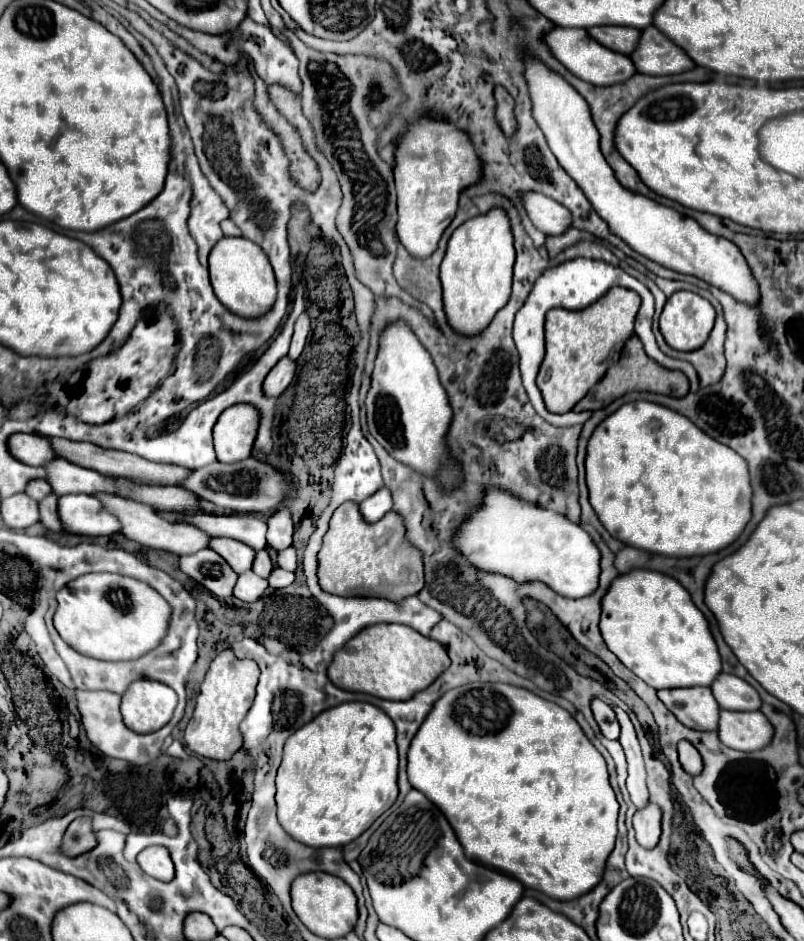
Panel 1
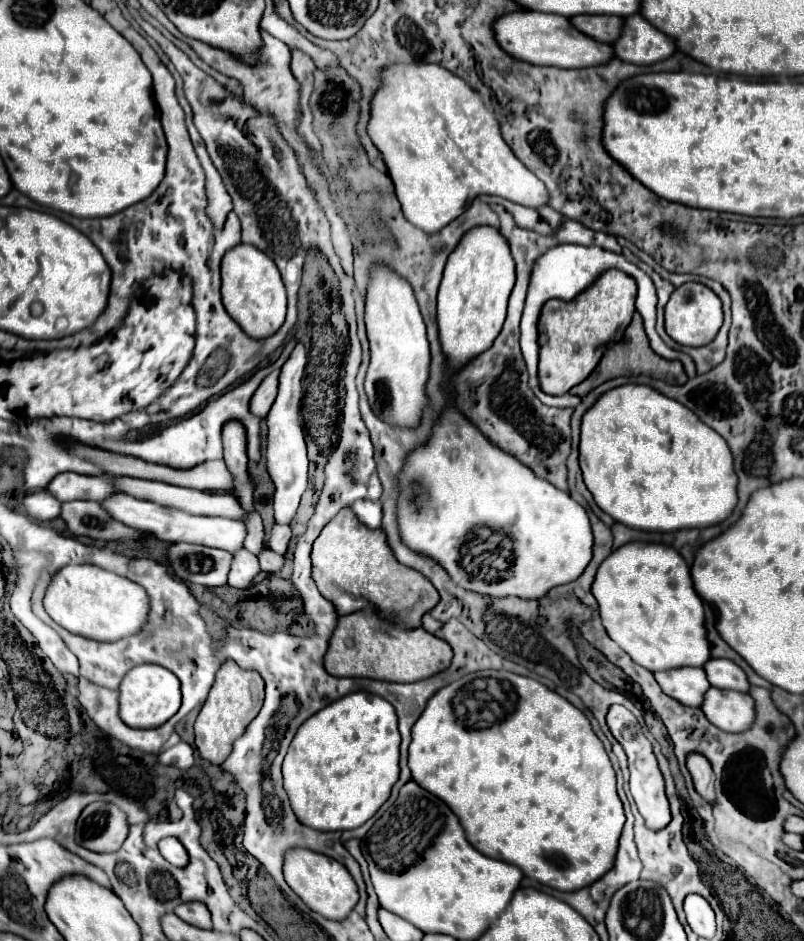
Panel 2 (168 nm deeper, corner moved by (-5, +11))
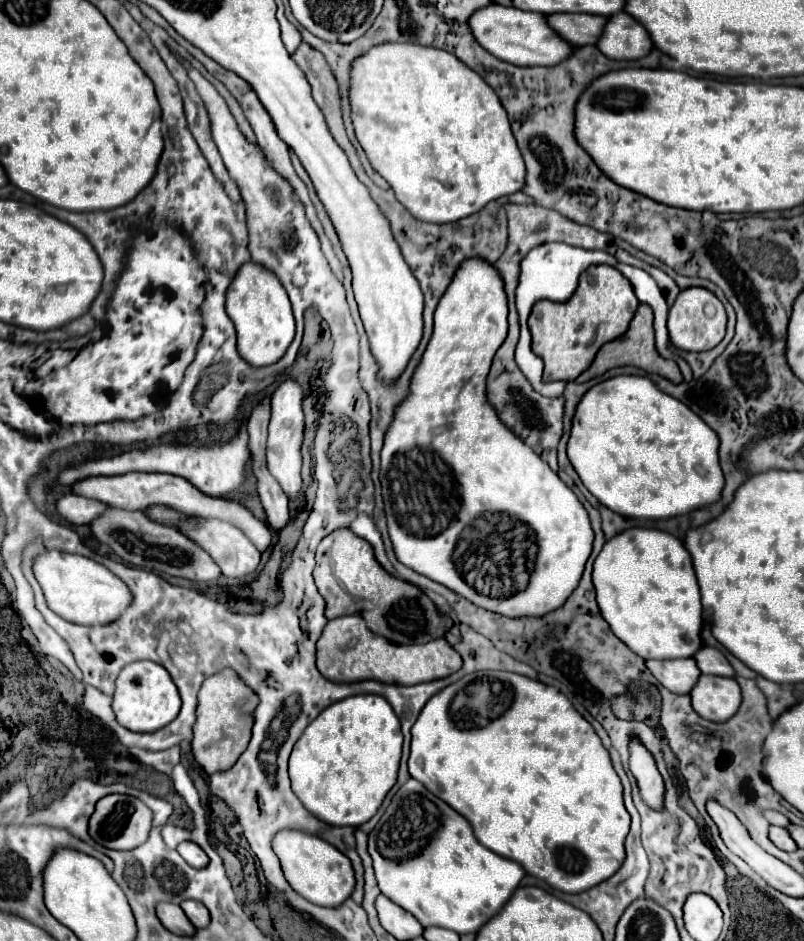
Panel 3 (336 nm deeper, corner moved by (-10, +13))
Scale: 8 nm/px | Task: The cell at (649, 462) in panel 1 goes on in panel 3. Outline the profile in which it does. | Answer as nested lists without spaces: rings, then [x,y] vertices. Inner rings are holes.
[[[617,375],[617,377],[605,379],[597,385],[593,385],[581,397],[581,401],[575,407],[573,427],[571,427],[571,435],[567,441],[567,457],[573,465],[573,469],[577,471],[577,475],[581,477],[583,485],[589,489],[589,493],[593,493],[599,499],[601,505],[609,507],[611,511],[615,511],[623,517],[631,517],[631,519],[667,519],[667,517],[683,515],[683,513],[689,513],[693,509],[699,509],[701,505],[717,501],[719,489],[723,489],[723,473],[719,473],[719,437],[715,437],[715,431],[705,421],[701,421],[699,415],[695,415],[691,409],[687,409],[687,405],[683,405],[675,397],[663,393],[647,377],[639,377],[639,375]]]

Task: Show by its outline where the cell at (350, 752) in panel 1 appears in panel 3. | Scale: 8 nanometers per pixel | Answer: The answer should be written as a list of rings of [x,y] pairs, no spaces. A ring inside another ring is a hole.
[[[353,695],[329,705],[299,737],[289,757],[289,777],[299,801],[329,825],[367,823],[397,781],[401,725],[379,695]]]

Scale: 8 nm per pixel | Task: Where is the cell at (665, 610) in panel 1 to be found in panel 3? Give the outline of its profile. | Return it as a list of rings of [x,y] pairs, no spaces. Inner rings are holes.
[[[631,527],[607,539],[593,563],[593,585],[611,631],[643,659],[693,657],[701,649],[701,597],[691,555],[667,531]]]

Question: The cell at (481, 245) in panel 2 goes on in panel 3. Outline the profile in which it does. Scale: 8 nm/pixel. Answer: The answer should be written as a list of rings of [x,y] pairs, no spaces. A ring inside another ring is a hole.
[[[465,261],[459,273],[455,273],[455,281],[447,287],[447,293],[441,297],[437,311],[435,311],[435,327],[433,335],[425,347],[425,353],[421,357],[421,363],[417,365],[411,383],[409,383],[409,395],[395,407],[393,421],[385,433],[383,447],[381,447],[381,495],[385,501],[385,515],[387,515],[387,529],[389,539],[393,543],[395,557],[403,561],[405,567],[413,569],[415,573],[421,573],[429,577],[431,581],[437,581],[457,593],[459,597],[471,601],[477,607],[483,607],[491,613],[499,613],[511,619],[519,617],[543,617],[555,609],[559,609],[567,597],[575,591],[579,585],[583,567],[591,555],[593,545],[593,529],[589,525],[587,511],[575,497],[575,493],[559,479],[557,473],[549,469],[549,465],[533,453],[531,447],[527,447],[499,417],[493,405],[487,399],[485,381],[491,369],[491,361],[499,345],[507,337],[507,297],[503,293],[503,283],[499,281],[499,273],[495,273],[493,265],[487,265],[487,261]],[[533,547],[537,547],[537,559],[533,569]]]

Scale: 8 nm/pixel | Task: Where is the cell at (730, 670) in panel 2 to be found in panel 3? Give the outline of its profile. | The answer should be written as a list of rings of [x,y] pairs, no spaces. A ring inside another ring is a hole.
[[[701,647],[693,655],[697,667],[701,673],[707,675],[721,675],[721,677],[733,677],[733,667],[725,659],[725,655],[715,647]]]

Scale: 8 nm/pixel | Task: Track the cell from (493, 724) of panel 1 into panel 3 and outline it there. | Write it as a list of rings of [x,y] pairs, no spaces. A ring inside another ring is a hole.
[[[477,671],[471,673],[457,683],[445,687],[437,695],[433,695],[423,711],[419,713],[415,725],[411,727],[411,755],[409,755],[409,773],[413,779],[421,781],[433,795],[443,799],[447,805],[451,805],[459,815],[463,815],[471,827],[475,837],[493,853],[499,853],[507,859],[519,861],[519,865],[549,883],[551,887],[565,891],[565,893],[581,893],[585,889],[591,889],[611,877],[625,861],[625,837],[629,833],[629,813],[623,805],[623,787],[621,779],[615,773],[609,753],[603,747],[601,739],[597,737],[595,729],[575,711],[571,701],[557,691],[555,687],[549,687],[545,683],[539,683],[535,679],[509,673],[509,671]]]

